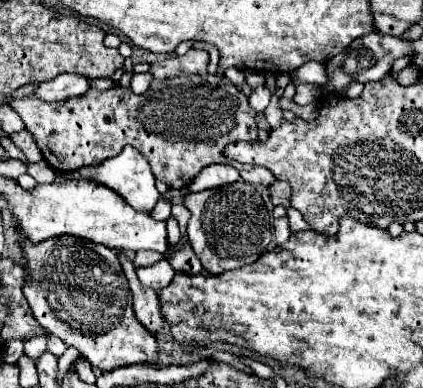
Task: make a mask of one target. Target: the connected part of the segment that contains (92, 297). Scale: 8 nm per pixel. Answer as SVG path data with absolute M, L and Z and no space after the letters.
M16 227L18 239L24 253L24 269L28 273L28 283L24 287L26 301L36 317L36 321L52 335L60 337L68 347L80 351L94 367L102 371L112 371L116 367L134 363L154 363L158 357L158 345L154 335L136 319L132 309L132 293L128 281L122 273L118 253L106 245L98 245L74 235L58 235L40 243L32 243L22 229Z

